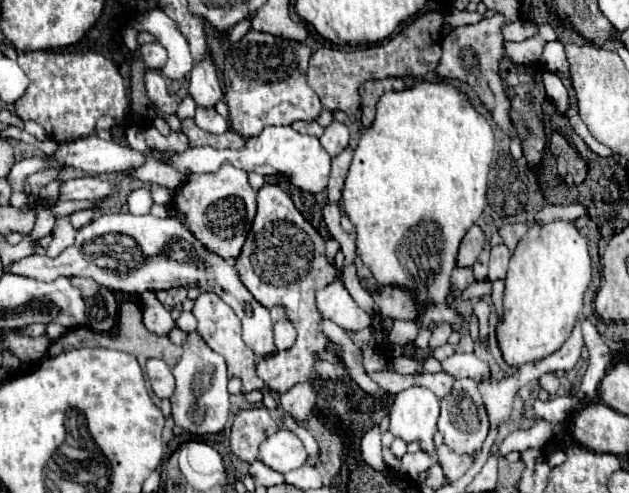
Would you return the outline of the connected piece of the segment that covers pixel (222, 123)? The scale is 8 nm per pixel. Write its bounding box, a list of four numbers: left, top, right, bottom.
[194,107,228,135]

